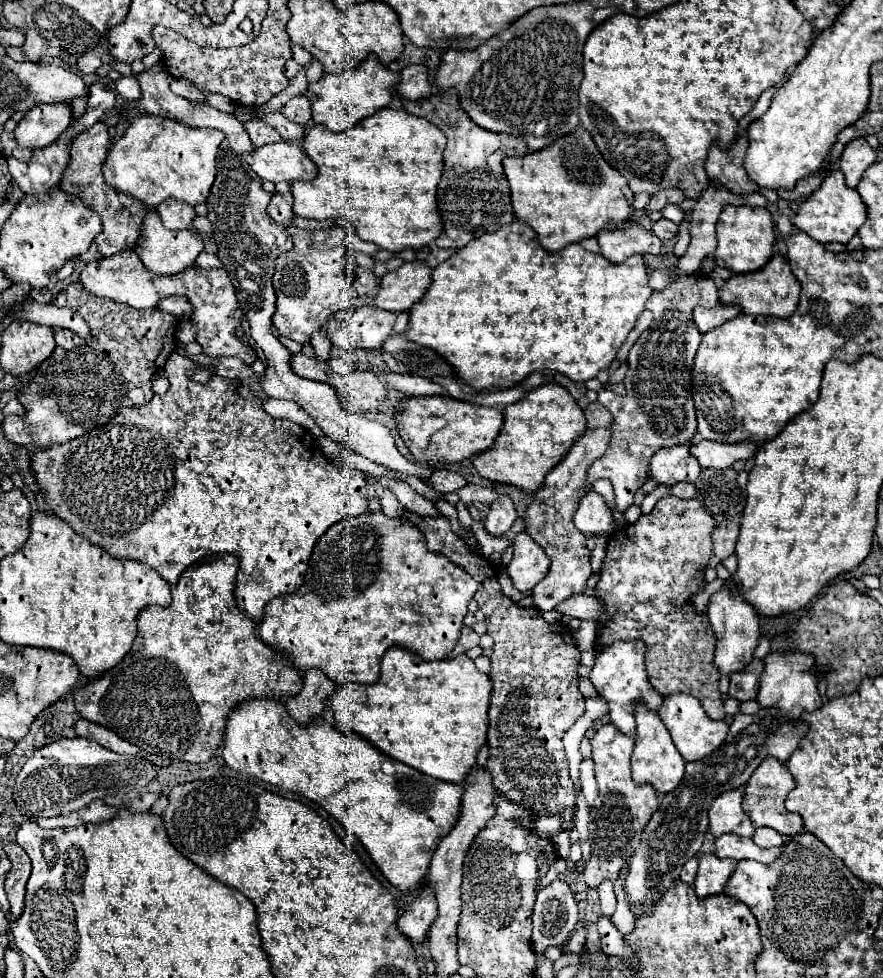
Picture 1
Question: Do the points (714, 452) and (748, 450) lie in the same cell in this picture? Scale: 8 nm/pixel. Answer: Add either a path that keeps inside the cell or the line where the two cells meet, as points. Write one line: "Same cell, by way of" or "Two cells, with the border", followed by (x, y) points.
Same cell, by way of (731, 450)

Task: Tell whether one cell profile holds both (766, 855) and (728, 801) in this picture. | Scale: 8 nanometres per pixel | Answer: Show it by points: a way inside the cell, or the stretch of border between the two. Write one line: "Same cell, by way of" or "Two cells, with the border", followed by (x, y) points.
Two cells, with the border (715, 838), (721, 837), (725, 834), (734, 834), (740, 837), (752, 838)

